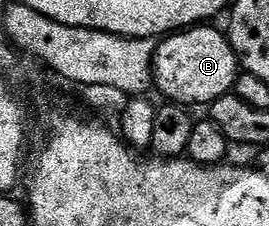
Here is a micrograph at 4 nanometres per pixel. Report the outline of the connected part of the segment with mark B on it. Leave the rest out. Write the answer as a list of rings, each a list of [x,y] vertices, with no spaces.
[[[198,24],[188,30],[162,37],[157,42],[157,51],[153,57],[153,84],[156,93],[161,93],[162,99],[186,108],[193,106],[208,107],[209,103],[219,100],[219,96],[230,93],[237,83],[239,63],[231,48],[228,37],[216,30],[213,24]]]

